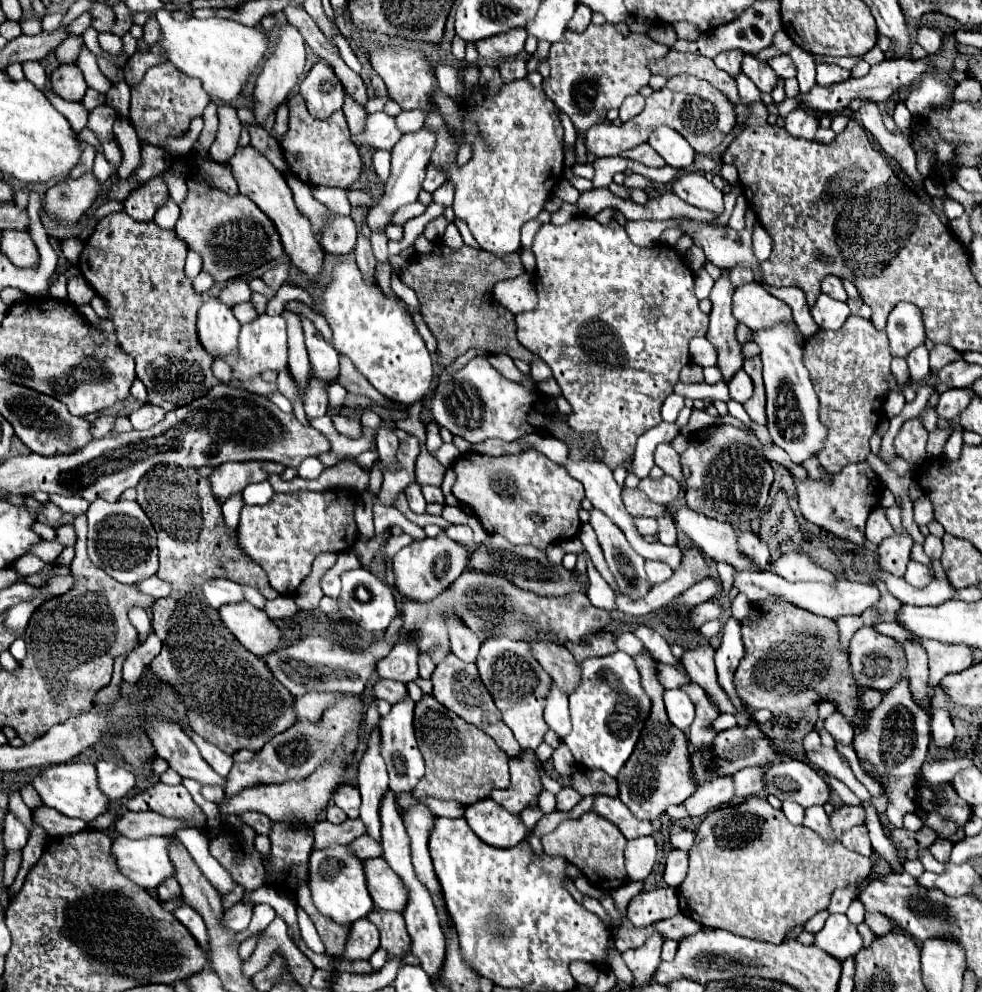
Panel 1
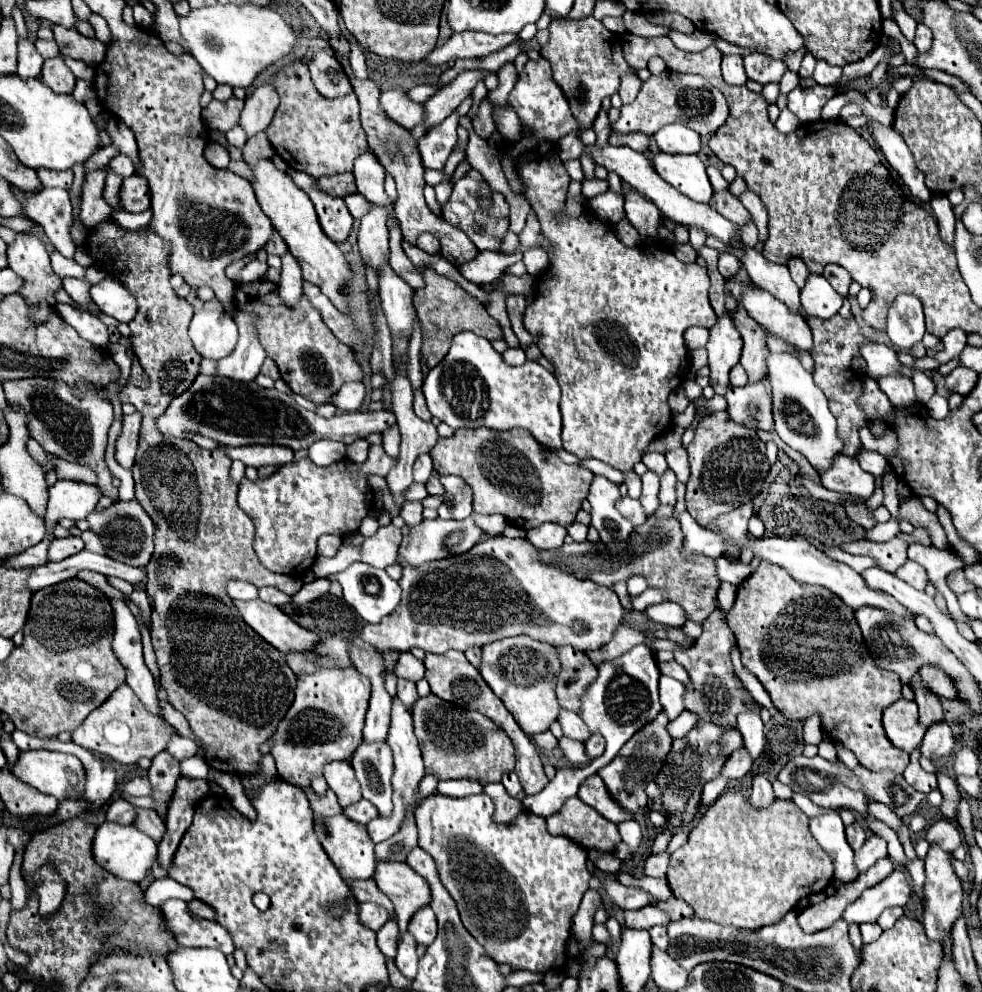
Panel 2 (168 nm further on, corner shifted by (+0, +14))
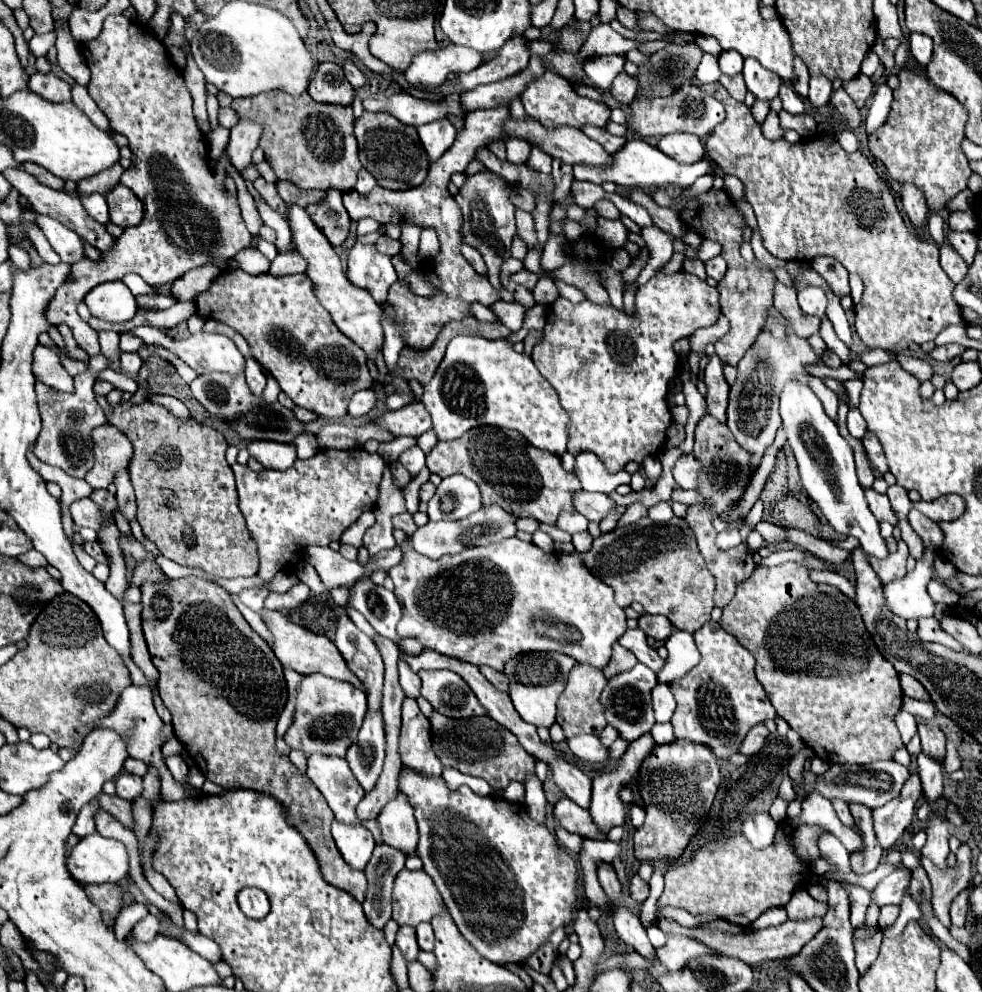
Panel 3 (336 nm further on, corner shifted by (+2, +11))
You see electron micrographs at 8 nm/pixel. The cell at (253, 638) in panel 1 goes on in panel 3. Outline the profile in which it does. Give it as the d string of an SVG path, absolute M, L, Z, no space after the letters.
M262 609L260 617L262 617L264 625L268 627L268 631L272 633L272 651L276 653L276 657L280 659L280 663L284 667L294 669L300 675L322 673L326 677L334 677L334 679L340 679L340 681L350 681L356 687L360 687L360 681L356 679L356 675L352 675L352 671L348 671L348 667L344 667L344 659L340 659L340 651L336 651L336 645L328 637L312 633L306 627L300 627L300 625L292 623L288 617L284 617L278 611Z

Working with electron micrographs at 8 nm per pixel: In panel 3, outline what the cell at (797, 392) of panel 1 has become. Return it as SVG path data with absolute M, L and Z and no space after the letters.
M792 379L784 385L780 393L780 417L782 429L786 431L788 443L798 461L802 485L808 491L808 495L820 505L822 513L838 533L860 539L860 545L866 553L884 559L884 555L888 555L886 543L880 535L878 521L868 509L864 491L858 483L852 449L838 433L836 423L824 413L820 399L808 385Z

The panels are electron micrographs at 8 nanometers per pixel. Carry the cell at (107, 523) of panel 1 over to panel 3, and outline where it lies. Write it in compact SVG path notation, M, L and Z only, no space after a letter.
M120 533L120 549L134 561L142 561L148 555L148 549L132 533Z

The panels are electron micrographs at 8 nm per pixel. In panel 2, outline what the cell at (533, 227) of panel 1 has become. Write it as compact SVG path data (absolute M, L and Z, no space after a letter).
M530 248L528 251L523 254L522 261L531 276L538 276L549 266L548 255L541 248Z

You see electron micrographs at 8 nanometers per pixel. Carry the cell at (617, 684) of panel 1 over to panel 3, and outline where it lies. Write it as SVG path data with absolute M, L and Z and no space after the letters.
M636 663L636 667L632 667L630 671L618 673L612 679L608 679L608 683L600 695L600 703L604 707L604 717L606 717L608 725L618 729L620 739L630 743L654 727L656 719L654 719L654 711L652 711L650 693L652 693L652 669L648 669L644 663Z

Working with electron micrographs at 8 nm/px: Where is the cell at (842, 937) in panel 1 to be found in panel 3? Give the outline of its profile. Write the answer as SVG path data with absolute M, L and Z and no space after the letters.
M892 871L888 877L884 877L872 891L872 901L878 907L884 905L898 905L904 889L908 885L908 873L906 871Z

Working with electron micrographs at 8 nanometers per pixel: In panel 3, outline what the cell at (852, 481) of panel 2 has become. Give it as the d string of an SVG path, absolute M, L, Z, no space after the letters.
M872 487L864 489L864 495L866 495L866 501L868 501L868 505L870 505L870 511L874 513L874 517L876 517L878 521L888 521L888 523L896 525L896 515L894 515L894 511L892 511L890 501L888 501L886 495L876 493Z

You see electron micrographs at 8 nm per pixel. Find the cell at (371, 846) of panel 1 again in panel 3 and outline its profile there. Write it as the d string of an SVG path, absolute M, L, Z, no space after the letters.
M398 791L394 799L386 803L382 813L378 815L378 827L382 831L382 841L398 847L400 851L412 855L418 843L418 827L414 819L414 809L408 797Z

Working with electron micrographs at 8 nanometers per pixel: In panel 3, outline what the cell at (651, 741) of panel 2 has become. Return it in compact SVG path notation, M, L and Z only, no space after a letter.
M644 733L640 739L632 741L626 749L626 753L620 757L616 769L612 771L606 771L606 773L598 773L594 777L594 785L592 785L592 807L590 807L590 815L596 819L596 825L602 829L602 831L608 831L616 825L624 825L626 823L626 817L630 813L630 807L620 799L620 789L626 787L628 783L632 783L636 777L638 777L638 771L644 763L646 757L650 757L652 749L656 747L656 741L652 739L650 733Z

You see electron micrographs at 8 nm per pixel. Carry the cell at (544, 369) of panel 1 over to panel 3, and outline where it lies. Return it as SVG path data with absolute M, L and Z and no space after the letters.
M488 169L482 173L470 175L466 183L460 187L458 195L454 197L458 207L462 209L462 229L460 237L462 243L474 247L486 261L488 267L488 281L492 287L500 293L502 301L514 301L514 295L500 283L500 265L510 257L510 243L516 235L516 223L514 223L514 205L510 203L510 185L498 179L498 175L492 175Z

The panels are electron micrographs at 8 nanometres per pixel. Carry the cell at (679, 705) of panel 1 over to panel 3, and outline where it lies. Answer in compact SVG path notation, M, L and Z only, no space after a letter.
M658 683L652 689L652 705L654 705L656 721L658 723L668 723L674 709L676 709L676 701L674 701L674 695L672 695L672 691L666 683Z

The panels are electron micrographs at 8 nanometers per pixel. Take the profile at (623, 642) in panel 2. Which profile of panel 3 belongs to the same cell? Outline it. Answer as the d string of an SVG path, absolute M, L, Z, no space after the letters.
M614 643L614 651L612 651L612 659L610 663L604 667L604 675L610 679L612 675L620 673L620 671L628 671L632 665L636 665L638 659L632 651L624 649L620 643Z

